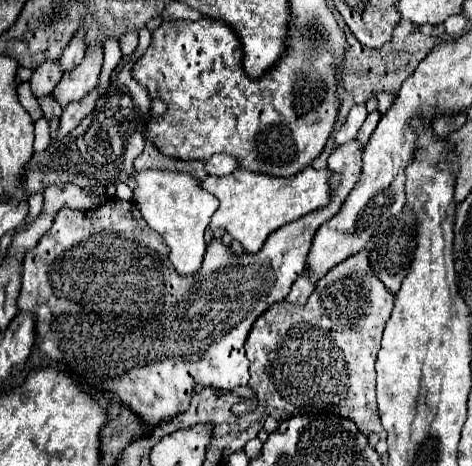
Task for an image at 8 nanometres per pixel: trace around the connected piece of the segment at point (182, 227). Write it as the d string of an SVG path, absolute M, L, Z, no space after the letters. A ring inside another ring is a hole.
M136 171L136 187L132 201L142 211L150 229L158 231L170 247L170 261L180 275L194 275L204 259L206 241L204 231L218 209L218 199L200 187L200 181L190 173L178 171Z

